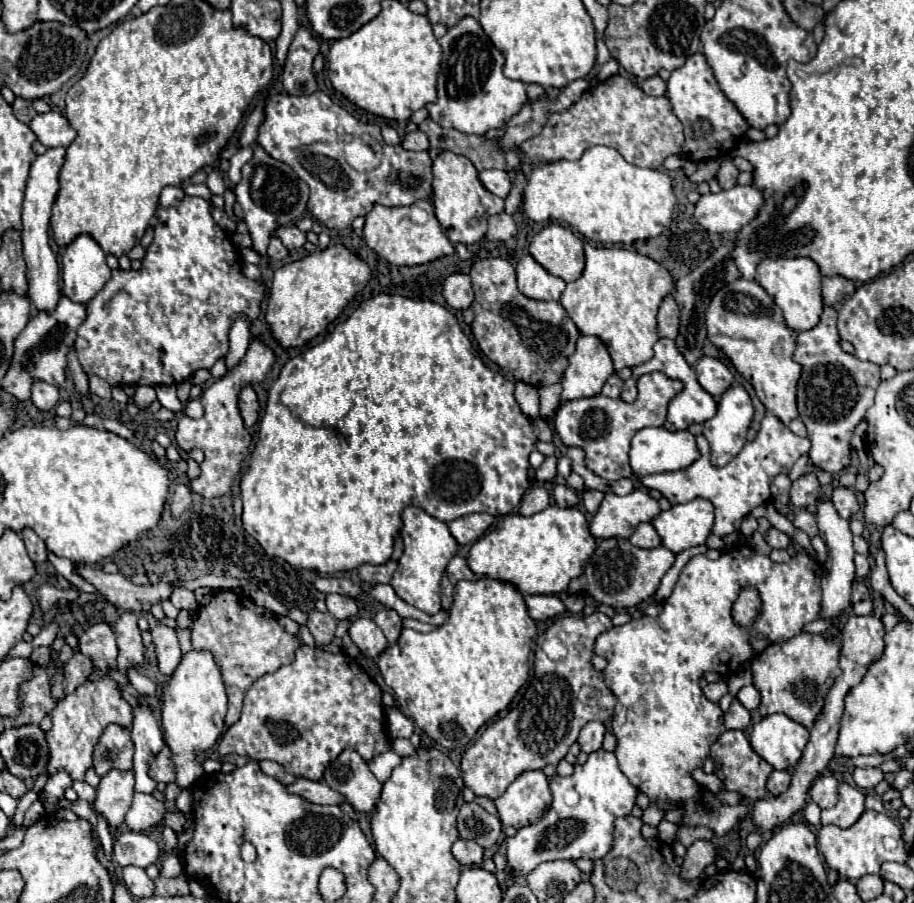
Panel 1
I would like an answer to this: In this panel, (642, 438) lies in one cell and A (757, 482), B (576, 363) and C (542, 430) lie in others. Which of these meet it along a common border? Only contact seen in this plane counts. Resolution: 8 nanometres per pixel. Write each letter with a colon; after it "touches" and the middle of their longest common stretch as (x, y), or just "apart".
A: touches (678, 469)
B: apart
C: apart

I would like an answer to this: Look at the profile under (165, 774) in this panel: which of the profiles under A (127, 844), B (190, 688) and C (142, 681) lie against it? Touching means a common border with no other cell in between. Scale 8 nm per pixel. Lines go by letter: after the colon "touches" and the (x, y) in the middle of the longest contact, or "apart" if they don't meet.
A: apart
B: touches (172, 761)
C: apart

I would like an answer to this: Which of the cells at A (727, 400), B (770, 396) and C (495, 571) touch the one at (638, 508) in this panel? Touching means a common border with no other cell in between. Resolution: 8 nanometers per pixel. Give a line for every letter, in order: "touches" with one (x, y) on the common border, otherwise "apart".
A: apart
B: apart
C: touches (590, 532)

